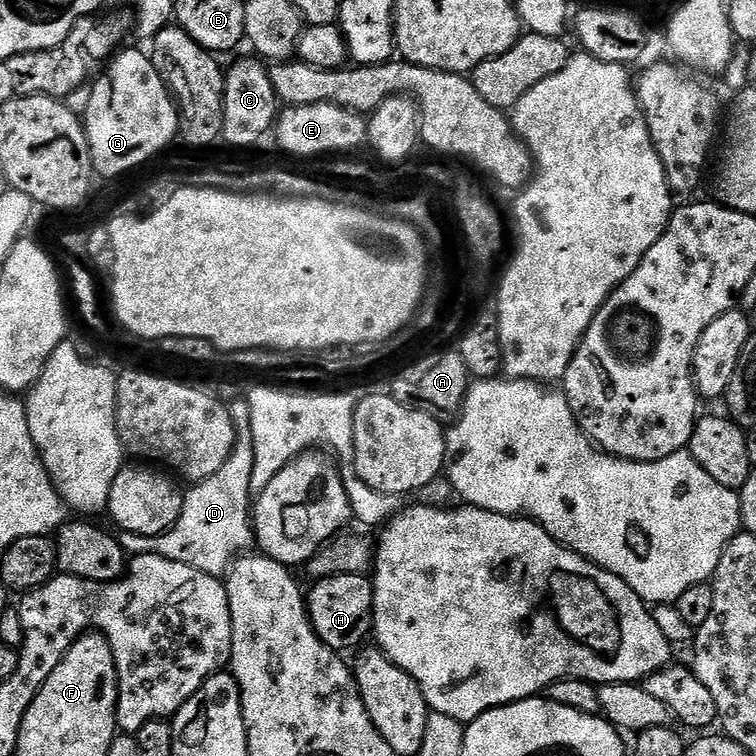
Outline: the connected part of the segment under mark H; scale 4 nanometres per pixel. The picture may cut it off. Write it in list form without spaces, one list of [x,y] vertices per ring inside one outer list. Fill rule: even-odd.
[[[342,574],[341,576],[323,576],[307,589],[306,603],[308,617],[316,636],[322,638],[326,646],[335,652],[347,653],[347,648],[359,649],[364,639],[372,632],[372,607],[374,594],[372,581],[364,574]]]

